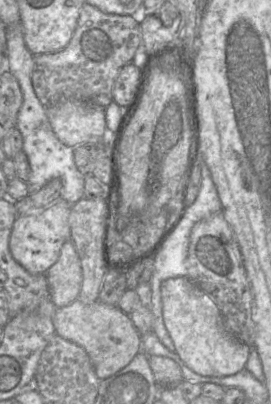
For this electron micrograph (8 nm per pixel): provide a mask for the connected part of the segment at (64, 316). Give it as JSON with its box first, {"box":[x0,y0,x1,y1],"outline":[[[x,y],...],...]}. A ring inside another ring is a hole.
{"box":[53,299,142,380],"outline":[[[77,299],[68,306],[57,308],[53,324],[57,335],[81,346],[86,351],[100,380],[119,372],[142,350],[141,335],[129,315],[117,306],[107,305],[99,300],[85,304]]]}

